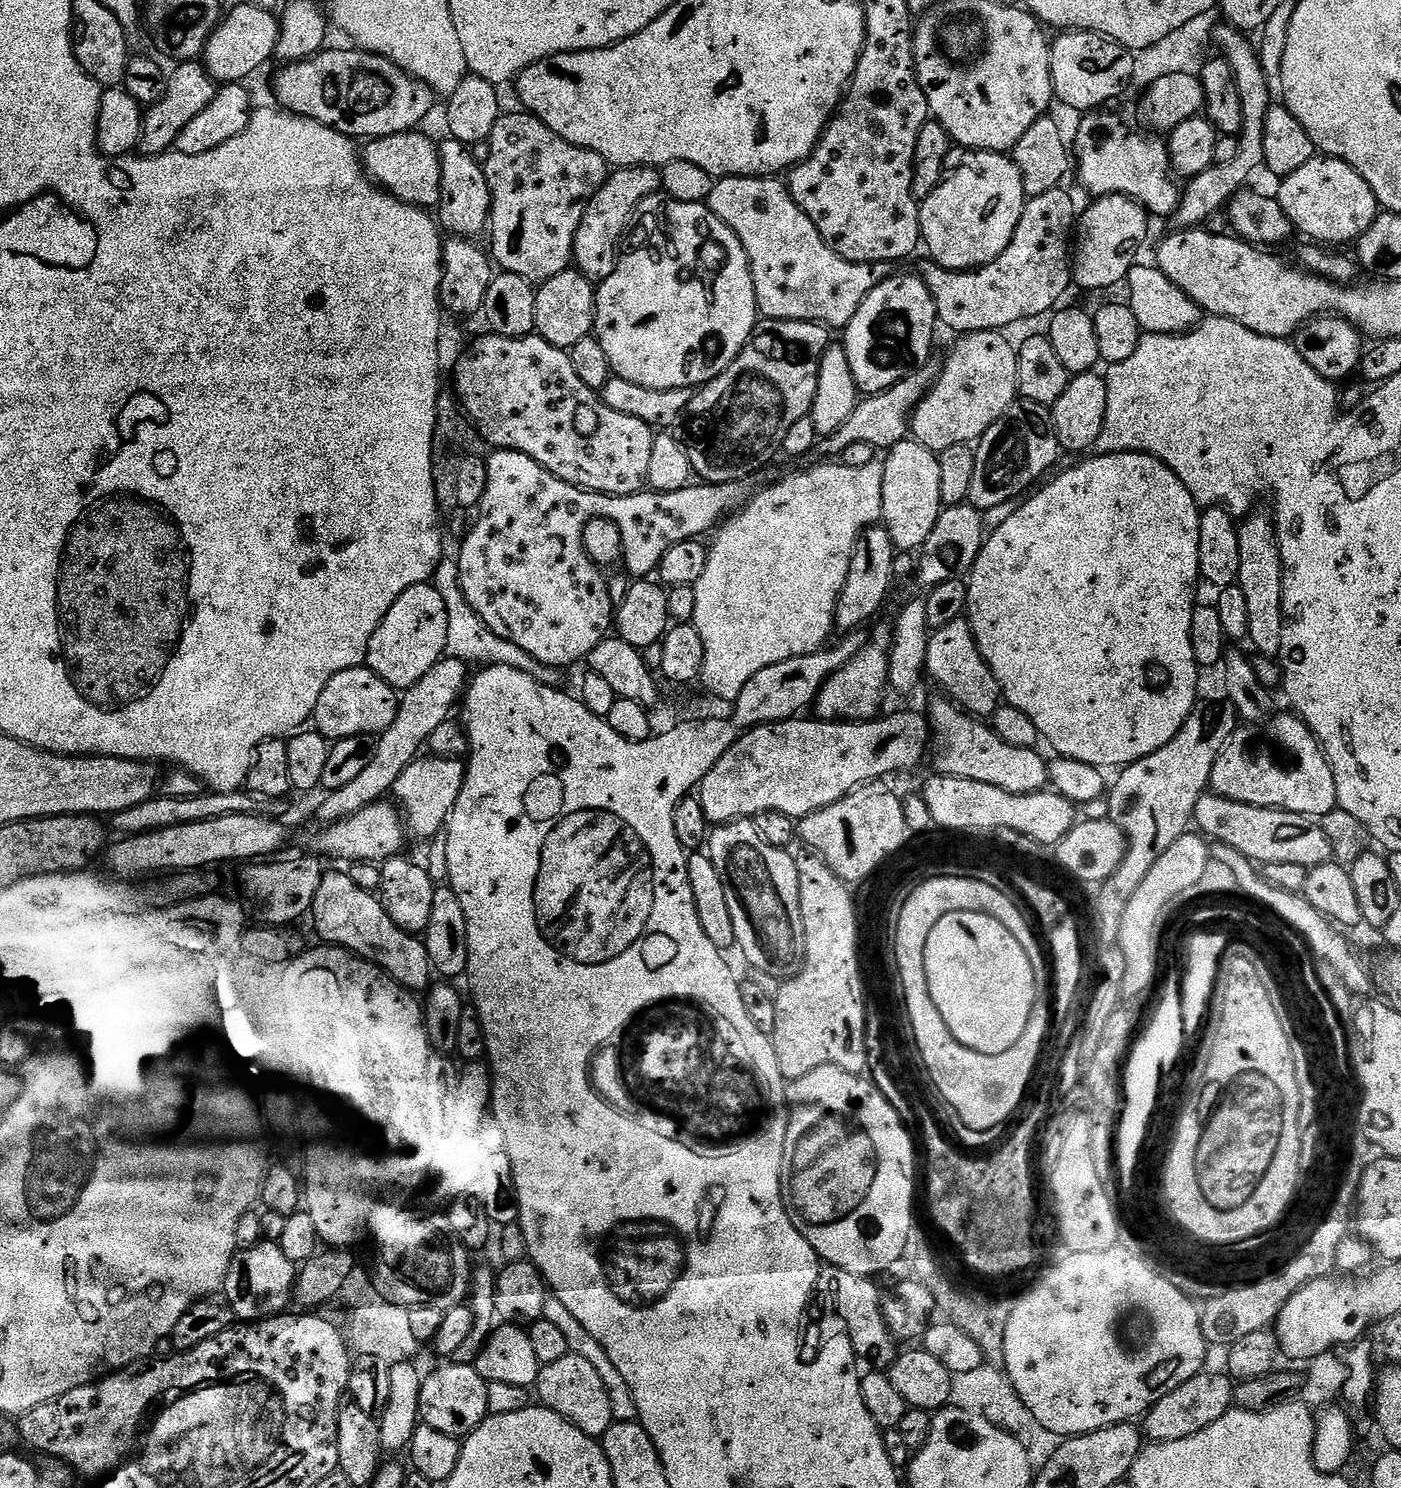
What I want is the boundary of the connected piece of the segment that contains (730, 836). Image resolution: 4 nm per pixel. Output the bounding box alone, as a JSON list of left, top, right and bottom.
[706,818,808,981]

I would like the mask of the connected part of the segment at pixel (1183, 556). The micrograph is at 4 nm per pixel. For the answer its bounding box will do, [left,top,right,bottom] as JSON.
[966,452,1202,770]

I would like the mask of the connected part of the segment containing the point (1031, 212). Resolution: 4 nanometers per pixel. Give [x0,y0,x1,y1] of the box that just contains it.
[918,188,1078,334]

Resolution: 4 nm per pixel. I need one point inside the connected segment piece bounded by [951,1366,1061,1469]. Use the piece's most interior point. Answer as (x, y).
(987, 1392)

